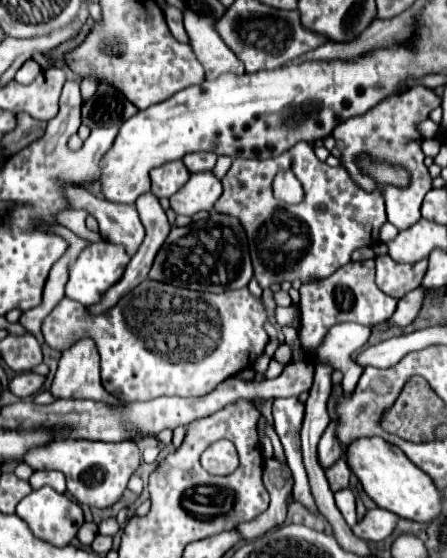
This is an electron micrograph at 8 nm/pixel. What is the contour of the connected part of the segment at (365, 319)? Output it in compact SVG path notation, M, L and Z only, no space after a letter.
M366 259L366 261L358 261L358 263L350 261L348 265L340 267L326 279L320 279L316 283L302 283L302 287L300 287L300 313L302 313L300 315L300 343L302 343L302 349L310 355L320 345L320 341L328 333L328 329L336 323L354 321L360 325L374 327L382 321L388 321L394 315L396 305L398 305L398 299L382 293L374 281L374 259Z

